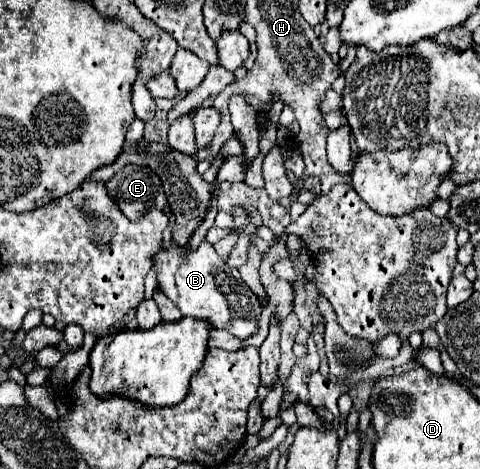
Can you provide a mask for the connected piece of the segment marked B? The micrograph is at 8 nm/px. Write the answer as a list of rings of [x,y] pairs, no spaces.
[[[202,241],[202,245],[192,253],[186,253],[184,247],[172,243],[170,251],[160,249],[160,253],[154,257],[154,267],[158,271],[162,293],[176,303],[184,317],[204,319],[210,323],[210,327],[226,329],[230,335],[242,341],[258,331],[258,319],[262,313],[260,301],[244,285],[238,269],[224,263],[208,241]]]

